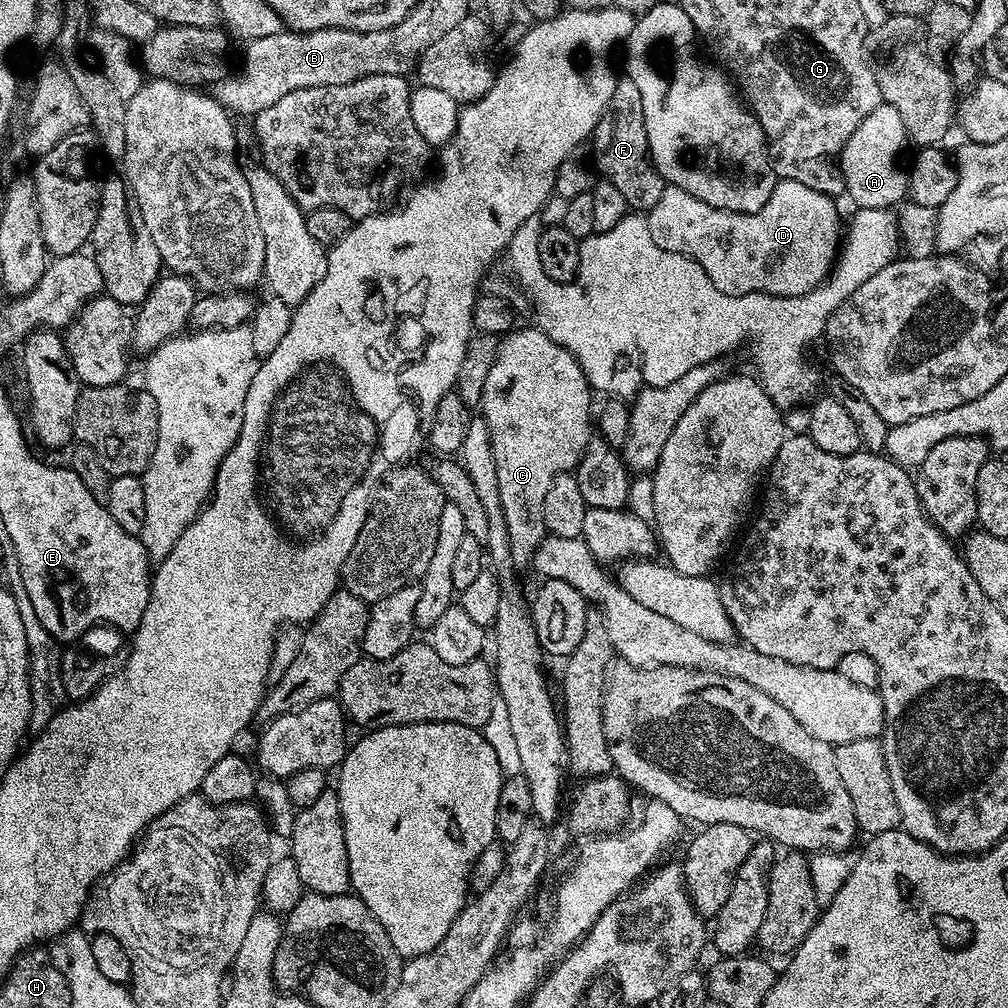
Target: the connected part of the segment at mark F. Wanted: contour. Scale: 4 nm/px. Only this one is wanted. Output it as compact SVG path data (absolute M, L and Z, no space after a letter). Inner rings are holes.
M617 79L614 94L592 131L591 144L592 156L596 159L595 171L621 192L629 209L644 214L654 206L654 202L658 202L658 198L662 198L666 182L652 161L652 152L648 149L646 118L642 114L642 94L638 94L638 86L634 86L632 80Z

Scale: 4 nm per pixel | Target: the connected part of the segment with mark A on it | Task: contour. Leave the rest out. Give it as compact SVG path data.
M881 103L859 124L838 157L845 193L856 208L892 208L907 195L907 173L898 166L900 152L907 145L907 132L898 110Z

